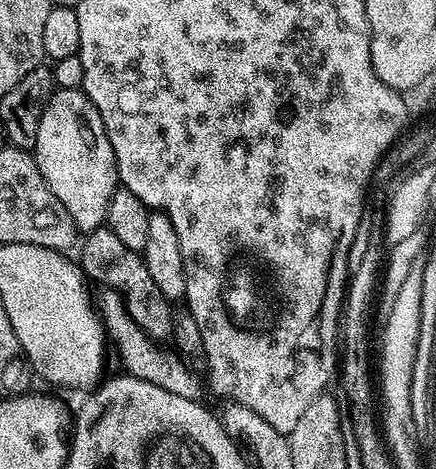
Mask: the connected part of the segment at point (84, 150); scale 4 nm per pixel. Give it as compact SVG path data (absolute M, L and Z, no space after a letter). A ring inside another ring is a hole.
M56 89L41 116L34 148L35 163L45 176L45 184L65 204L65 212L73 216L76 231L100 229L107 221L107 209L113 192L119 186L119 173L113 156L113 144L101 124L97 108L78 90Z

